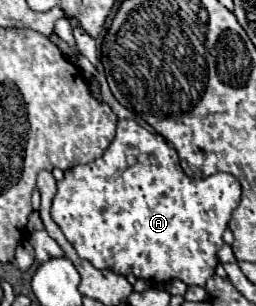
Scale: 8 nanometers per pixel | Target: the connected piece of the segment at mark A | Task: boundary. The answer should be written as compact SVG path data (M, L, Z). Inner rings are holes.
M122 119L118 123L118 131L116 131L116 137L114 141L106 147L106 151L102 153L102 157L94 159L92 163L86 163L86 165L74 165L70 167L66 173L64 173L64 179L58 181L58 193L52 201L52 209L50 209L50 215L52 219L58 223L58 227L62 229L62 233L66 235L66 239L76 247L78 255L86 261L90 261L96 269L112 269L114 273L120 273L120 275L134 275L134 277L142 277L142 279L154 279L154 281L170 281L170 279L182 279L186 285L198 285L198 287L204 287L206 281L214 275L214 269L218 265L216 261L216 253L218 249L224 245L222 241L222 233L226 231L228 227L228 221L230 221L230 215L234 211L234 207L238 207L238 199L240 199L240 183L236 177L228 175L228 173L216 173L212 177L206 177L204 179L190 179L184 175L182 167L180 167L180 161L178 161L178 153L174 147L170 147L164 139L160 139L158 135L146 131L142 125L138 125L136 121L132 119Z

